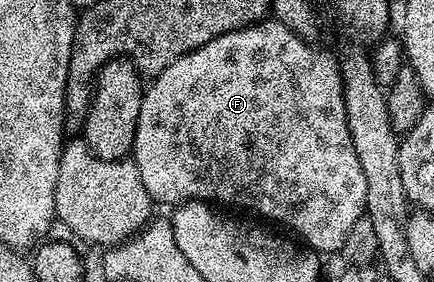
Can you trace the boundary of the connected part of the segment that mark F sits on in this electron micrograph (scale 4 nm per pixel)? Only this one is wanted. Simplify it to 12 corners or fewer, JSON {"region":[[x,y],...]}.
{"region":[[274,19],[144,88],[152,202],[338,254],[364,216],[341,65]]}

